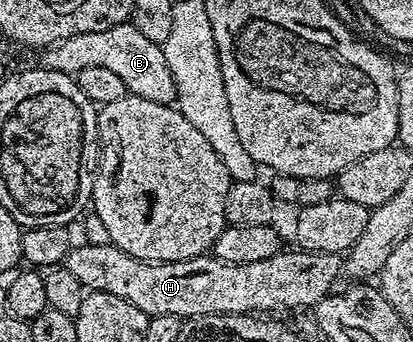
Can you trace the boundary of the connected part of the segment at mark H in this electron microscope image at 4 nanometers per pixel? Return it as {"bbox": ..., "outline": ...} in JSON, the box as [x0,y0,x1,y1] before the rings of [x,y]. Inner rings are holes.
{"bbox":[63,244,342,320],"outline":[[[87,244],[73,245],[71,252],[64,257],[63,269],[69,270],[78,280],[82,280],[85,291],[96,291],[98,293],[110,293],[112,296],[118,296],[122,300],[128,300],[130,304],[140,308],[142,312],[149,316],[178,316],[181,320],[197,318],[198,316],[206,316],[207,314],[256,314],[257,312],[272,312],[268,310],[296,310],[299,306],[315,307],[333,289],[332,286],[336,282],[336,277],[342,274],[342,258],[339,254],[311,254],[308,250],[297,249],[296,254],[287,254],[281,252],[270,256],[270,260],[258,260],[255,264],[226,264],[222,260],[218,260],[215,256],[201,256],[199,258],[191,258],[190,260],[182,260],[181,262],[143,262],[134,256],[130,256],[126,252],[122,252],[111,244],[106,246],[90,246]]]}

